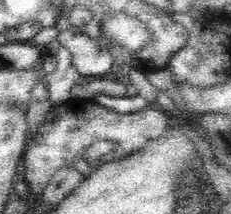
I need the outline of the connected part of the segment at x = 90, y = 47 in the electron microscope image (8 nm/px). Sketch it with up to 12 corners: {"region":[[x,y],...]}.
{"region":[[61,31],[81,75],[105,75],[115,69],[108,49],[80,32]]}

